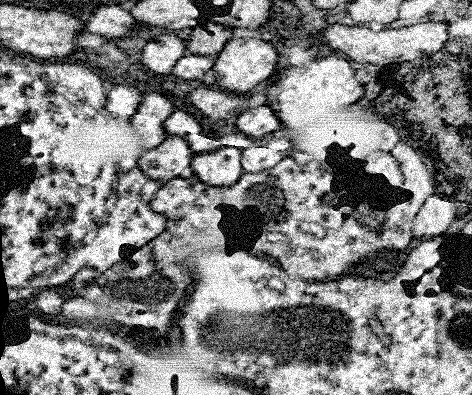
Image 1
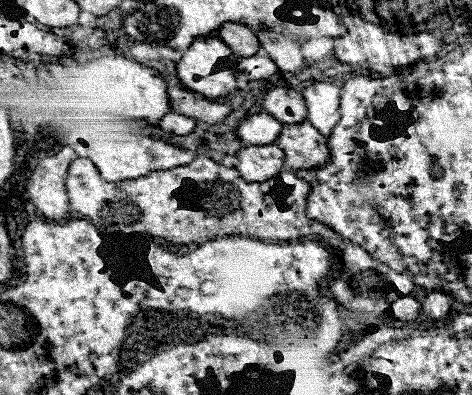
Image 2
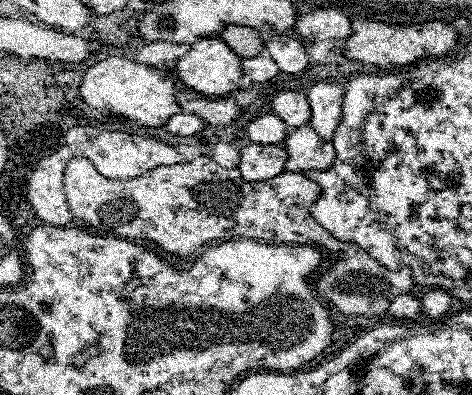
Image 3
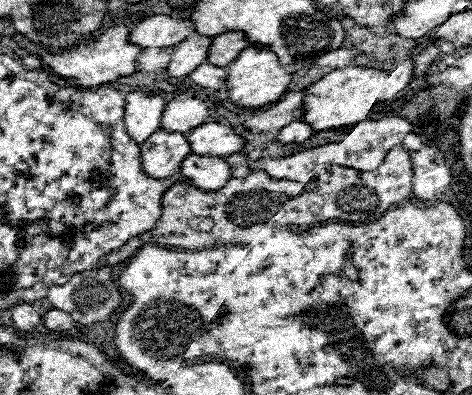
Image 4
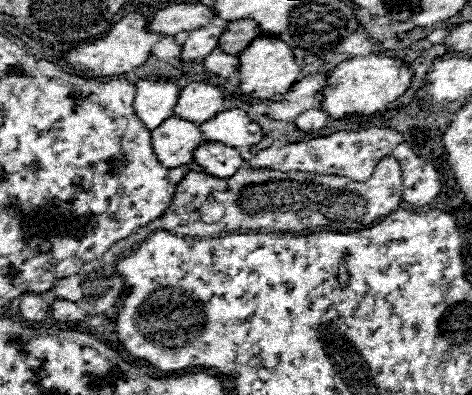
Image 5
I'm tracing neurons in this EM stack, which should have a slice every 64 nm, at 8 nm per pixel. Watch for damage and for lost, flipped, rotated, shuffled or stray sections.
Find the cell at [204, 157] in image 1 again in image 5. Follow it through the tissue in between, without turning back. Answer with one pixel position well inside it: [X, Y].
[218, 160]

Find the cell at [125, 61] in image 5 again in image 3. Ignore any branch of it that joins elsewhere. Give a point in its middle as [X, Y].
[382, 45]

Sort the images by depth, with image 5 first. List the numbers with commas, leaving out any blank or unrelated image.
5, 4, 2, 3, 1

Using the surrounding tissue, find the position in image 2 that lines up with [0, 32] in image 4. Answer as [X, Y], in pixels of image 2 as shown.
[462, 21]

